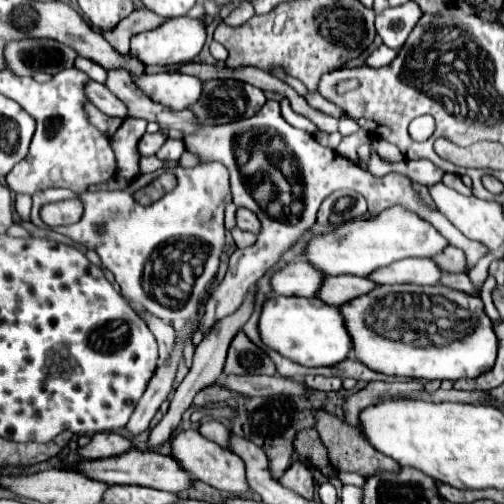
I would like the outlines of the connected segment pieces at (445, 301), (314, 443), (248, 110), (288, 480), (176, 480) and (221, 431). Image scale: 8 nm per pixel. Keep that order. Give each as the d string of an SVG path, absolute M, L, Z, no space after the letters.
M379 286L373 292L351 300L341 306L345 326L353 336L355 356L371 370L425 380L459 380L477 378L481 372L489 372L497 358L497 336L493 322L485 314L483 300L447 286Z
M301 430L295 438L295 450L301 456L309 458L323 474L333 474L335 472L329 464L327 450L325 450L325 446L321 444L321 440L317 436L317 430Z
M209 80L203 86L201 98L189 110L193 110L195 116L203 124L225 124L225 122L233 122L233 120L253 116L265 102L267 102L265 94L259 88L249 86L245 82L239 82L239 80Z
M293 462L293 464L289 466L289 470L279 478L279 482L281 482L285 488L289 488L289 490L301 494L303 498L313 500L315 482L313 482L311 468L309 468L307 464L303 464L303 462Z
M135 448L121 456L113 456L113 458L105 458L105 460L81 460L73 468L81 470L89 478L107 480L107 484L137 484L137 486L147 486L147 488L175 492L175 494L193 486L193 478L181 468L181 464L177 464L175 458L163 456L157 452L141 452Z
M205 420L205 422L201 424L199 432L201 432L205 438L221 444L223 448L229 448L229 444L231 444L231 434L229 434L229 430L227 430L219 420Z

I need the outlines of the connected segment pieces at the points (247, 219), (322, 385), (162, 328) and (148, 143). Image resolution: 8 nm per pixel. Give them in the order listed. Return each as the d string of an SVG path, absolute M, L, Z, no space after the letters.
M239 208L237 210L237 226L245 232L253 232L255 236L261 232L261 224L259 224L259 218L247 210L247 208Z
M307 376L305 382L315 388L315 390L323 390L323 392L337 392L341 390L341 378L327 378L327 376Z
M139 312L141 318L147 322L149 330L155 334L157 344L159 344L159 364L169 362L169 352L173 352L173 340L175 340L175 330L171 324L155 318L149 312Z
M157 132L157 134L143 134L143 138L139 142L139 154L141 156L155 154L165 144L165 140L167 140L167 136L163 136L161 132Z

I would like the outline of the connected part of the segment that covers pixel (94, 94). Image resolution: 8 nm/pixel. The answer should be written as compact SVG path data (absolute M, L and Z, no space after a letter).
M91 82L87 86L87 98L91 100L91 104L95 104L107 116L117 116L121 120L129 118L125 104L121 104L121 100L117 100L117 96L113 96L113 92L109 92L109 88L105 88L99 82Z

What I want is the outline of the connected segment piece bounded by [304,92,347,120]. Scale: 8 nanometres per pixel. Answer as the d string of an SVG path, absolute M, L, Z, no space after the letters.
M308 92L304 98L315 109L321 110L339 120L347 119L347 116L336 105L323 98L319 93Z

